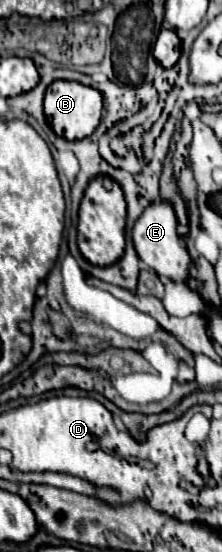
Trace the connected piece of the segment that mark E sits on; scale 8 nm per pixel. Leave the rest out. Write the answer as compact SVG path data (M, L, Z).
M161 199L157 203L151 203L151 207L143 211L143 215L135 221L135 227L133 227L133 245L139 259L145 265L149 265L159 277L189 285L191 273L195 269L195 261L177 233L177 217L175 217L175 207L171 201Z

